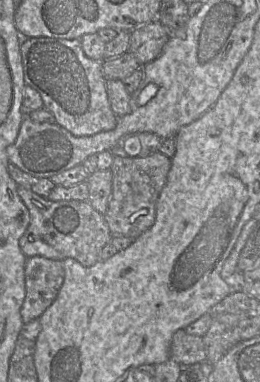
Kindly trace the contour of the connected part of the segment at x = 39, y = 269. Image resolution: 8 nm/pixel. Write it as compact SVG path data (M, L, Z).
M43 256L27 258L25 264L26 296L21 307L24 324L39 319L56 299L64 281L64 265L61 260Z

